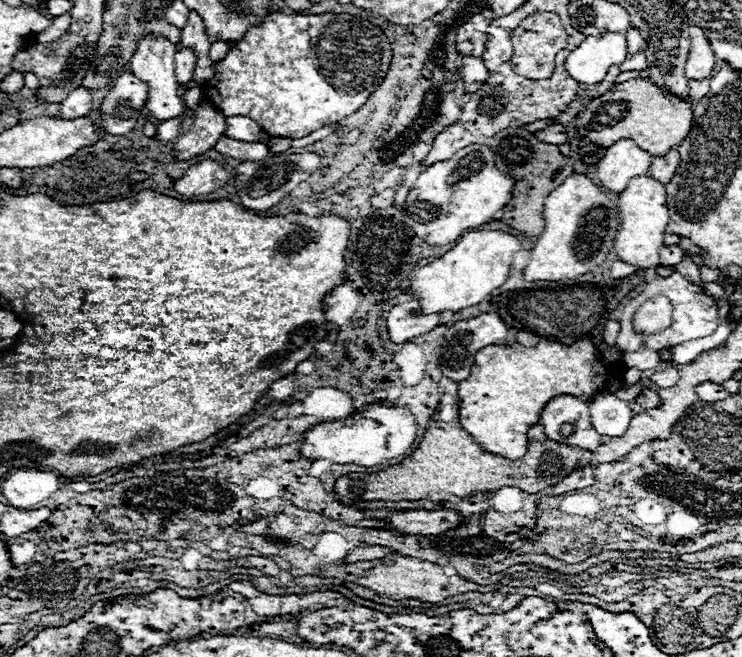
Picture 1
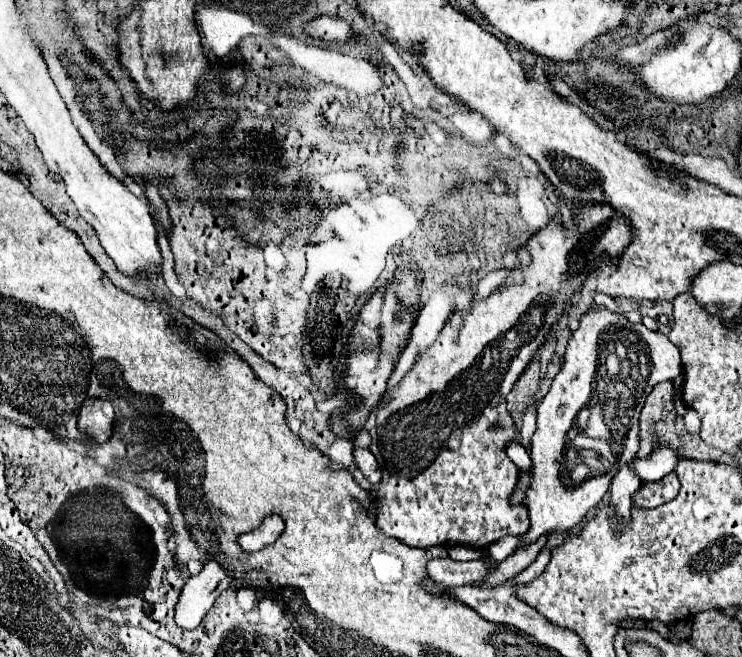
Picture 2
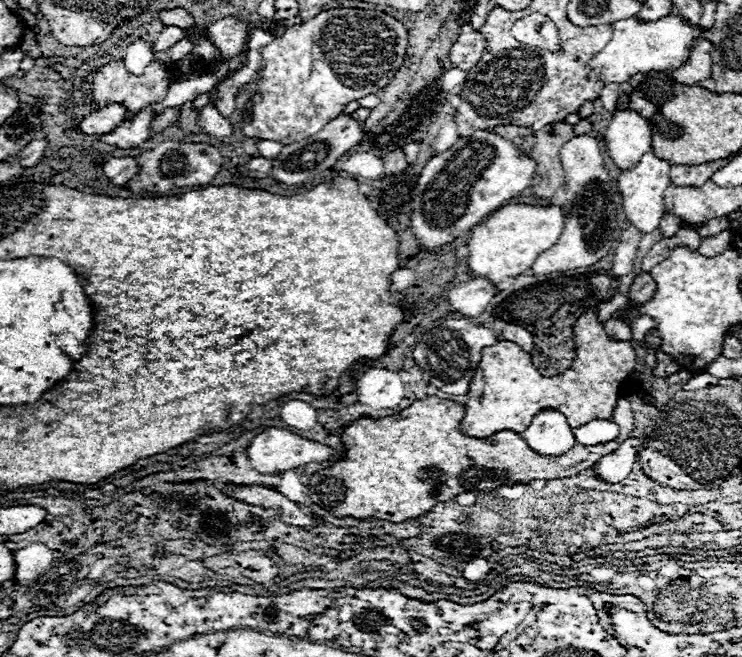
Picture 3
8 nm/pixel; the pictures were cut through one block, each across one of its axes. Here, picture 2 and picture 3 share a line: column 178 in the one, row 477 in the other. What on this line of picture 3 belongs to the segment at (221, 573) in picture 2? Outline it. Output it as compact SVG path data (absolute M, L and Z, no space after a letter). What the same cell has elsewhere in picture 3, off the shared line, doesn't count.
M636 438L624 440L624 444L620 444L616 448L616 452L612 452L608 456L602 456L594 464L594 474L598 478L602 478L604 482L610 482L610 484L616 484L616 482L624 480L630 474L632 464L636 462L638 446L640 446L640 440L636 440Z

